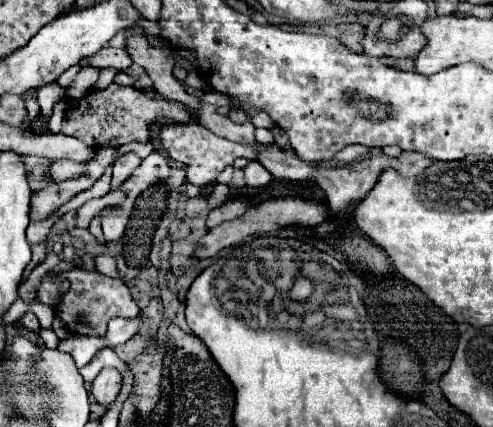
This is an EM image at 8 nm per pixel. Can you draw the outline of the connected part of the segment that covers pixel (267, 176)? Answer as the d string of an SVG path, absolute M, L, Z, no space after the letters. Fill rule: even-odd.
M249 161L243 171L245 171L245 181L249 187L267 185L271 181L271 173L265 171L265 167L259 161Z

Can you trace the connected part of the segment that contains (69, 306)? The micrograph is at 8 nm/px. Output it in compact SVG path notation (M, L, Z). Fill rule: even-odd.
M75 267L71 271L65 271L59 275L59 279L67 279L71 283L71 289L67 289L57 305L55 315L61 319L61 323L69 329L73 335L93 335L93 337L105 337L107 321L111 317L137 317L139 305L131 299L127 285L121 279L111 279L99 271L87 271L81 267Z

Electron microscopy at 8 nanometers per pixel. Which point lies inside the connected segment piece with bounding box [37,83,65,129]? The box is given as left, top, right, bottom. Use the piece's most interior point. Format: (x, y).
(49, 95)

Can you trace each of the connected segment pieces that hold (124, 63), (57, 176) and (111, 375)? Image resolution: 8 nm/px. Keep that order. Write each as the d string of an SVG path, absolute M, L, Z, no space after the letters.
M103 47L97 55L89 57L89 67L103 69L103 67L115 67L117 71L127 71L131 67L131 57L127 55L125 49L111 49Z
M59 159L51 165L51 179L61 183L65 179L71 179L71 177L77 177L81 171L85 169L85 163L73 163L73 161L67 161L67 159Z
M103 369L91 385L91 393L93 393L95 401L103 407L107 407L115 401L119 389L121 389L121 373L117 369Z

